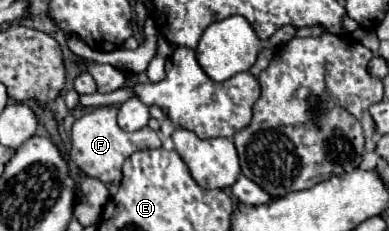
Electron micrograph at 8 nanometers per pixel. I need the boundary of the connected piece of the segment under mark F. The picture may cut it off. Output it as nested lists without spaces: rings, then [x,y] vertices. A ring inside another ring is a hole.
[[[96,107],[94,111],[82,115],[80,119],[74,121],[72,125],[72,149],[70,149],[70,159],[90,177],[100,179],[102,183],[110,185],[114,181],[122,179],[122,163],[140,149],[158,149],[160,147],[160,137],[156,131],[150,127],[144,127],[140,131],[124,131],[116,123],[116,107]]]

